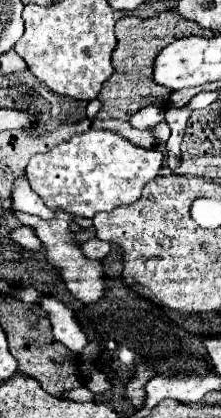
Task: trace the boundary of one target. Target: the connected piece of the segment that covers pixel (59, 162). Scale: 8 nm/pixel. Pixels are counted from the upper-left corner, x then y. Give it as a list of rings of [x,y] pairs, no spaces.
[[[87,130],[83,134],[73,136],[67,142],[51,148],[49,152],[35,154],[25,168],[25,176],[31,184],[31,188],[43,198],[47,208],[63,210],[73,216],[93,218],[101,210],[109,212],[121,204],[133,204],[135,200],[139,200],[143,186],[159,176],[161,164],[163,164],[163,154],[157,150],[145,150],[141,146],[135,146],[113,130]]]

